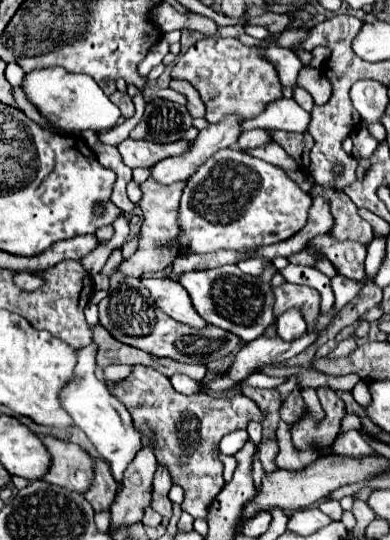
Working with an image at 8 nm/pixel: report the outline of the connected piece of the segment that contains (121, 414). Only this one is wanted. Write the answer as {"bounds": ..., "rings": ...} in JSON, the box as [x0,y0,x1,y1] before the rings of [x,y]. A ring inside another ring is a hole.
{"bounds":[60,344,140,484],"rings":[[[90,344],[90,348],[78,350],[78,354],[76,354],[78,356],[78,364],[74,368],[74,376],[60,390],[60,404],[72,416],[74,424],[86,432],[86,436],[96,446],[98,454],[104,460],[110,462],[112,476],[114,476],[116,482],[121,484],[122,474],[124,474],[126,466],[132,462],[132,458],[140,450],[140,434],[134,428],[132,418],[130,418],[126,406],[116,396],[112,396],[108,392],[104,382],[100,382],[94,376],[94,370],[96,370],[94,354],[96,354],[96,346],[94,344]]]}

